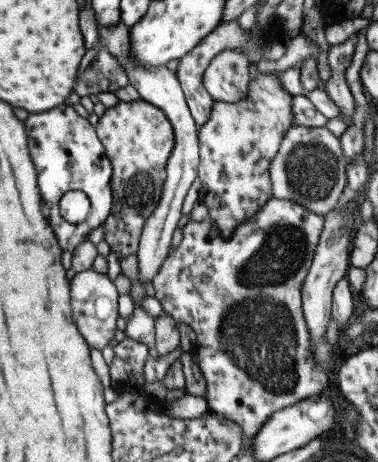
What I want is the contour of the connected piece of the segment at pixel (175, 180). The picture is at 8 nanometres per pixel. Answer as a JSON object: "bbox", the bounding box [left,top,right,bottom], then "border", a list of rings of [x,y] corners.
{"bbox":[97,21,198,359],"border":[[[121,21],[113,26],[104,27],[97,24],[98,44],[118,61],[120,66],[127,75],[129,84],[138,92],[139,98],[159,107],[161,112],[167,117],[174,132],[174,145],[166,160],[165,172],[166,177],[162,184],[162,193],[153,212],[144,220],[141,234],[138,238],[138,249],[136,250],[138,274],[135,281],[130,282],[129,296],[133,304],[132,314],[127,322],[125,322],[124,334],[127,338],[135,340],[140,344],[145,344],[148,349],[148,355],[152,359],[157,359],[157,352],[154,348],[154,324],[155,318],[147,315],[141,309],[141,299],[147,298],[143,284],[151,282],[151,278],[155,276],[161,263],[168,255],[170,240],[173,231],[176,229],[177,220],[181,218],[181,202],[185,200],[187,188],[191,186],[191,182],[197,176],[198,167],[198,126],[194,123],[193,117],[190,115],[184,94],[175,74],[170,72],[165,65],[154,67],[144,67],[138,65],[136,60],[130,55],[130,38],[129,27],[125,26]]]}

